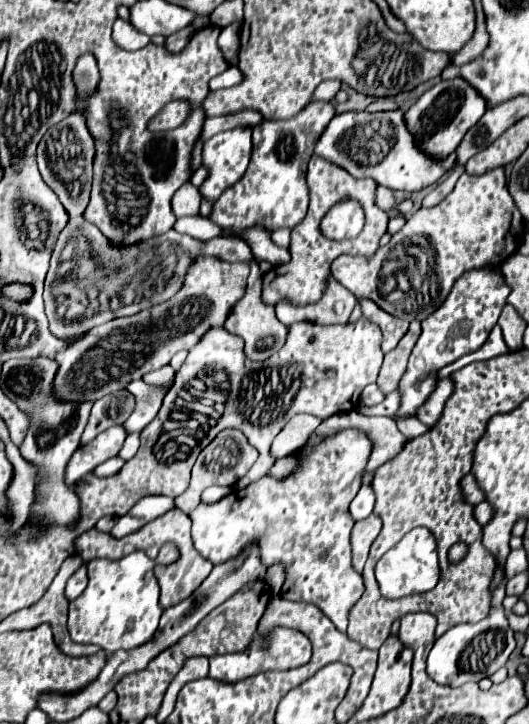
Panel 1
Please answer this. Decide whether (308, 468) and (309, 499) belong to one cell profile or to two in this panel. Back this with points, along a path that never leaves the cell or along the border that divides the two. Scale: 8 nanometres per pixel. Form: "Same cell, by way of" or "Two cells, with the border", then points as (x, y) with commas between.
Same cell, by way of (305, 484)

